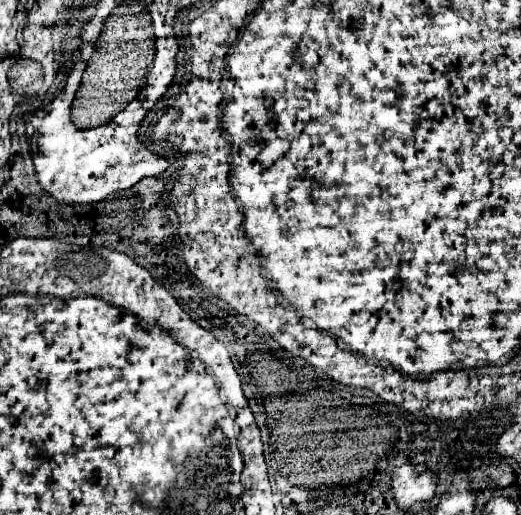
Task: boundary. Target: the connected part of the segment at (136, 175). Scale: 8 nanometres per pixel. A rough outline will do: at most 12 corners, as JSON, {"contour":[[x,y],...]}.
{"contour":[[148,75],[110,123],[76,129],[82,80],[36,115],[26,137],[40,187],[92,205],[158,175],[168,161],[136,139],[174,75]]}

